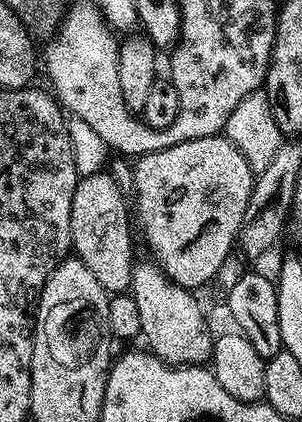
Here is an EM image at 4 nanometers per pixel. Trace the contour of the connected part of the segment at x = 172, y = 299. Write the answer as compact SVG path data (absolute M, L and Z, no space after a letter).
M137 261L132 268L130 293L142 319L140 333L147 349L157 354L169 366L198 366L212 357L214 330L208 327L208 318L200 307L197 295L179 286L165 274L163 266L155 261Z

